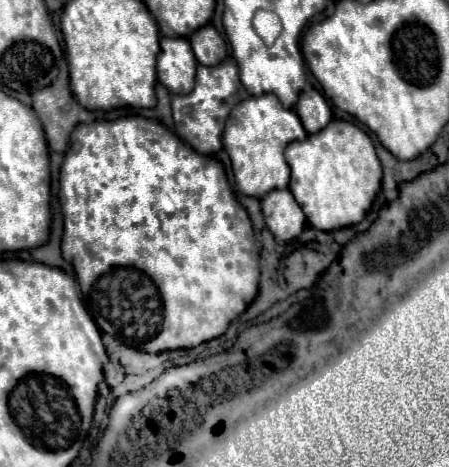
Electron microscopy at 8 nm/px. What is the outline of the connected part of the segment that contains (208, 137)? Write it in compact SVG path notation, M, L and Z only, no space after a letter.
M223 60L217 66L197 66L195 88L185 96L173 96L173 120L175 134L183 136L199 154L217 154L223 148L223 128L231 108L243 98L243 86L239 80L239 68L235 60Z

